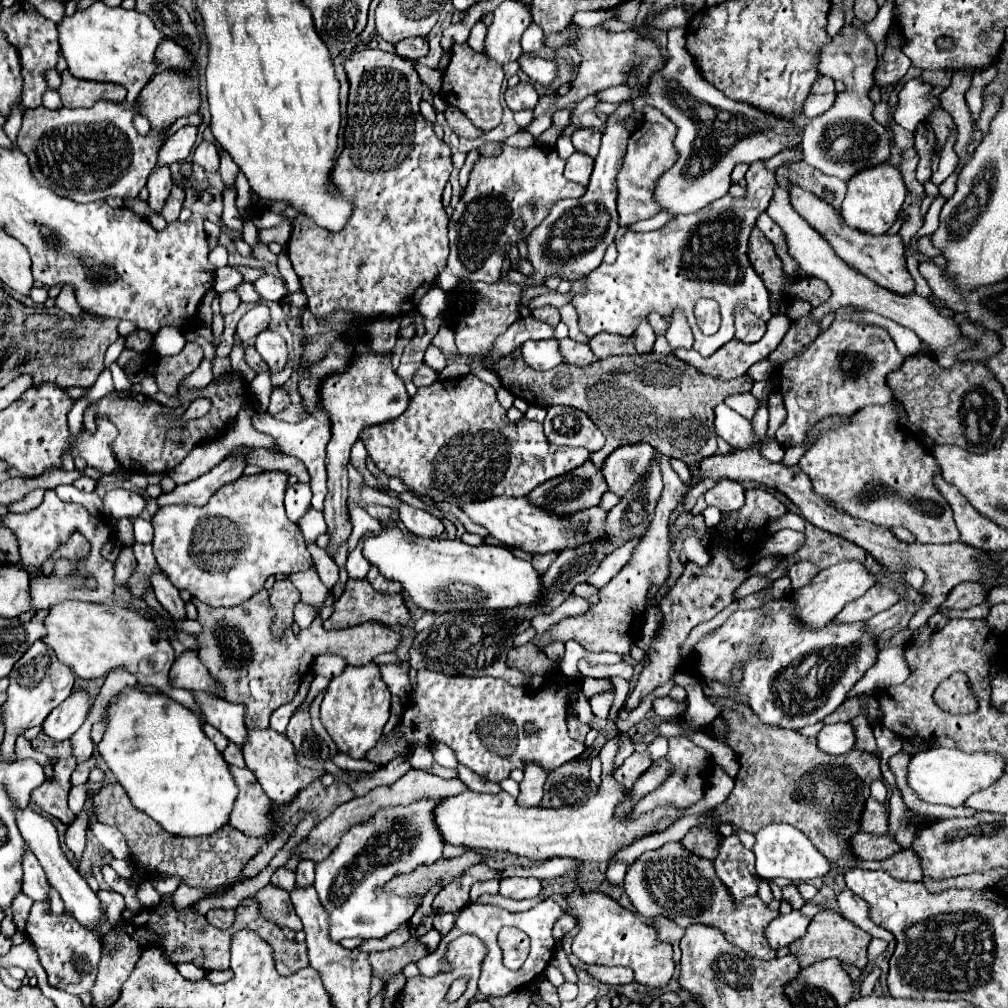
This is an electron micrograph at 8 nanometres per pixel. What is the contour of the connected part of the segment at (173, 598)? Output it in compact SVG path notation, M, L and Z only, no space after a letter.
M161 570L151 574L151 584L153 584L155 596L161 602L161 606L173 618L185 618L185 608L183 608L183 600L179 598L179 590L169 582L169 578Z

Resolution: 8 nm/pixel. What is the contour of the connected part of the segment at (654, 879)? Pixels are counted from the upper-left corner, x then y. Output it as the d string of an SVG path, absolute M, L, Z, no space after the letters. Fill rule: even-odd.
M669 842L659 850L643 852L627 870L625 892L631 898L635 910L645 916L667 916L687 928L689 924L711 924L717 926L729 942L745 950L749 956L759 960L773 960L775 950L769 948L763 928L779 914L767 908L759 896L745 898L739 906L733 904L731 896L715 876L711 860L699 858L687 852L681 842Z

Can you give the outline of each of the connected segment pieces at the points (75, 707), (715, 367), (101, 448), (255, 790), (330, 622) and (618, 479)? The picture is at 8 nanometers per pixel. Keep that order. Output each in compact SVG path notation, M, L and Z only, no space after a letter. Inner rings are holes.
M75 692L45 718L43 732L53 740L67 740L85 722L89 710L91 700L87 698L87 694Z
M777 314L777 316L773 316L773 318L771 318L769 328L767 328L765 336L763 336L759 342L747 344L747 342L741 342L741 340L733 338L731 342L723 344L715 354L711 354L711 356L707 356L707 358L705 358L705 356L701 356L701 354L699 354L697 350L693 350L693 348L689 348L689 350L681 348L681 350L673 350L673 352L677 354L677 358L685 360L687 364L693 364L695 368L699 368L701 372L705 372L705 374L709 374L709 376L719 376L719 378L731 380L731 378L737 378L737 376L747 374L747 370L751 368L751 364L755 364L757 360L767 358L767 356L769 356L769 352L777 348L777 344L781 342L781 338L783 338L783 336L785 336L785 332L789 330L789 326L791 326L789 316L787 316L787 314Z
M99 420L95 434L83 432L79 436L79 440L73 446L73 454L85 458L89 468L95 468L101 474L111 474L119 468L119 462L115 460L109 448L109 442L115 440L117 434L117 428L109 420Z
M229 766L229 770L231 770L233 780L235 780L237 788L239 788L239 794L237 794L235 802L233 802L233 810L231 810L231 814L229 814L229 824L231 824L233 828L245 832L247 836L249 836L249 834L251 834L251 836L269 834L269 830L271 830L271 818L267 816L267 812L269 812L269 802L271 802L271 800L267 798L267 794L263 792L261 784L257 782L257 778L253 776L251 770L247 770L247 768L235 768L235 766Z
M349 578L345 584L345 592L341 594L341 598L335 604L335 612L323 622L323 626L327 630L337 630L337 628L355 626L355 624L361 624L367 620L379 620L387 626L395 626L395 624L407 626L411 622L411 614L409 614L409 608L405 606L405 600L401 594L383 594L383 592L377 592L365 578L363 580Z
M629 444L615 450L603 464L601 472L613 494L623 498L635 482L643 480L651 468L655 450L647 444Z

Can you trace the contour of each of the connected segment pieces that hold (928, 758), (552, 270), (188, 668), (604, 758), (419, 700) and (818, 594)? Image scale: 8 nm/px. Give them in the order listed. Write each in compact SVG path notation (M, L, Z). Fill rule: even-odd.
M929 748L911 756L907 766L907 784L909 788L929 804L949 804L959 806L967 796L977 790L987 788L1003 774L1003 758L997 754L965 754L961 750L949 748Z
M623 100L619 108L607 116L601 150L595 158L595 168L591 174L591 182L587 186L585 196L577 200L561 200L551 208L549 216L535 228L529 240L529 260L533 264L533 280L543 284L545 276L561 274L565 280L575 280L579 276L589 274L595 270L605 256L607 246L615 240L619 230L619 216L617 216L617 174L621 170L627 140L631 132L627 130L625 122L633 114L633 100Z
M185 650L179 658L175 658L169 680L171 680L171 686L177 686L177 688L205 690L211 696L219 696L215 690L215 682L211 680L211 674L203 666L195 650Z
M616 734L599 753L602 764L601 790L583 806L565 806L557 810L519 808L515 804L515 798L511 798L507 792L483 794L467 790L455 798L441 800L441 804L433 810L433 822L443 842L451 846L465 846L469 850L501 850L525 856L531 862L545 862L553 856L571 856L583 862L609 862L609 858L617 850L643 838L643 834L649 834L649 830L653 830L659 818L677 818L681 814L681 810L675 808L657 808L655 812L641 816L635 822L627 822L625 818L613 816L615 806L625 800L625 790L611 775L618 748Z
M423 668L417 672L417 686L411 694L409 706L405 708L405 712L401 714L401 718L393 726L393 730L383 734L381 740L393 742L393 736L395 736L395 738L401 738L409 748L415 744L425 744L425 746L445 744L455 752L455 756L461 764L465 764L467 768L471 768L473 772L477 772L479 776L483 776L485 780L491 780L491 782L501 782L505 778L509 778L511 770L515 770L515 768L523 770L527 764L539 764L549 774L555 768L563 766L565 762L571 762L585 750L585 746L581 742L573 740L567 732L567 726L565 726L567 704L569 704L569 682L567 682L567 686L563 686L563 684L561 686L543 686L541 690L535 690L535 694L531 694L529 690L513 688L509 682L499 680L499 678L445 676L441 672ZM525 722L533 722L539 728L537 738L525 736L525 732L523 732Z
M847 560L847 562L839 562L835 566L829 566L825 570L821 570L807 586L803 586L799 590L799 594L797 594L799 616L803 616L803 620L807 620L811 630L823 628L825 622L833 620L845 604L861 597L875 582L877 582L875 574L871 574L857 560Z

